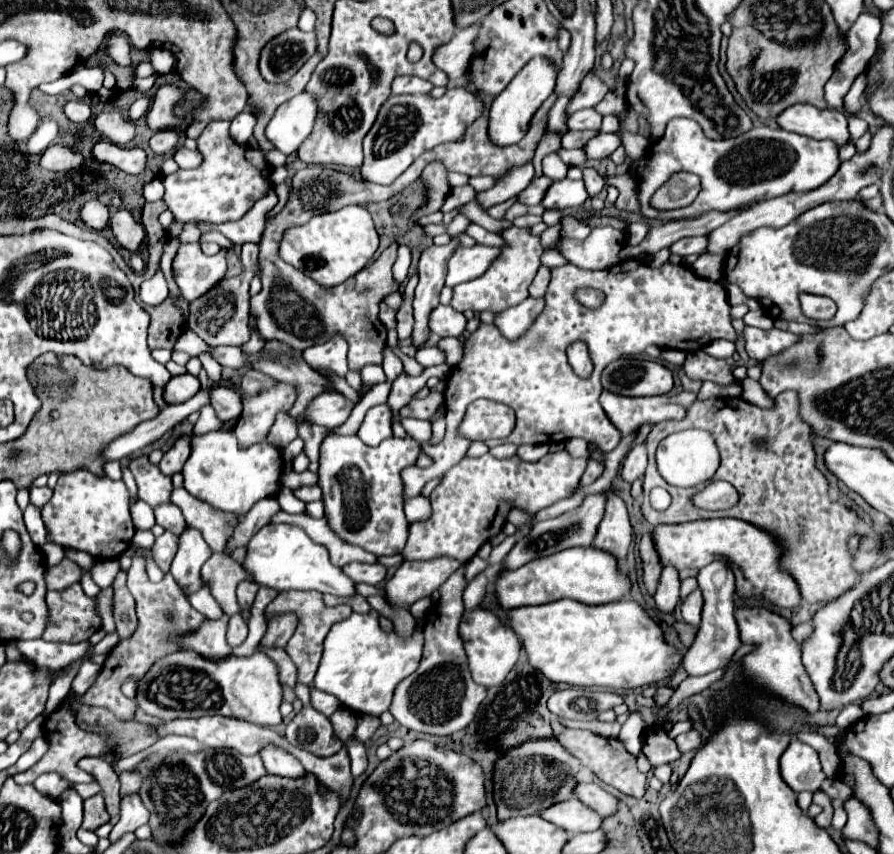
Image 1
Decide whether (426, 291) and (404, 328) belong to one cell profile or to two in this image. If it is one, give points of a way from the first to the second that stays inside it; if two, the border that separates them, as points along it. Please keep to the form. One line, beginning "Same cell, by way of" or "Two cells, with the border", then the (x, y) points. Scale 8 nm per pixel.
Two cells, with the border (411, 337), (414, 326), (413, 300), (415, 297), (415, 290), (419, 281), (419, 276), (417, 276), (417, 274)

